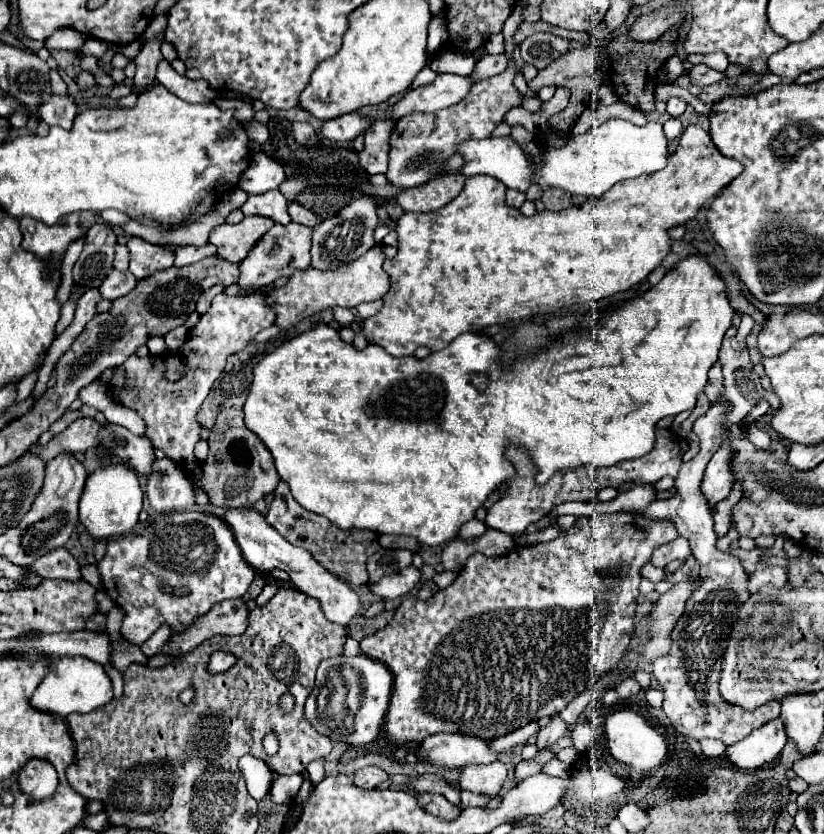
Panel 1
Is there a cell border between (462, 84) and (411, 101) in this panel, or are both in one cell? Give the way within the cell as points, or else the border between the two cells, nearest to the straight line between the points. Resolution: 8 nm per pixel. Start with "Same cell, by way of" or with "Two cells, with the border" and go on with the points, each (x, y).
Same cell, by way of (449, 97), (419, 103)

